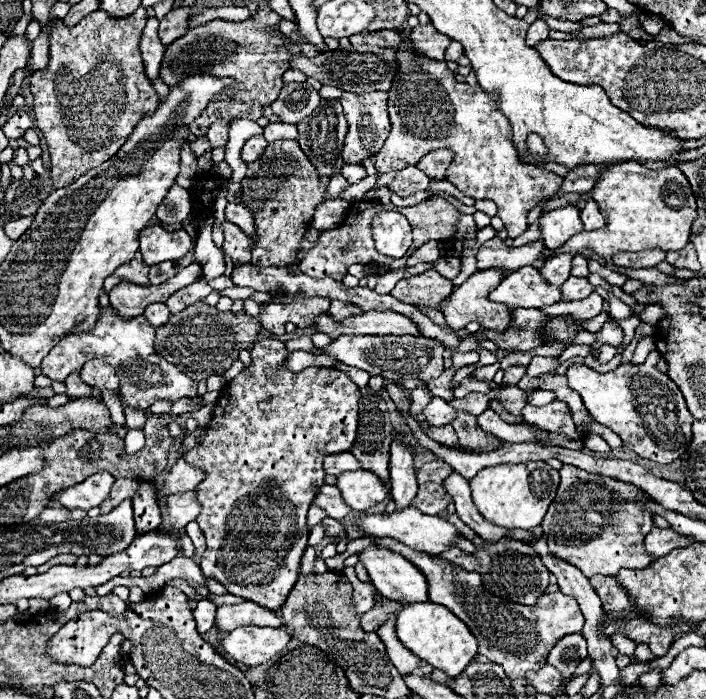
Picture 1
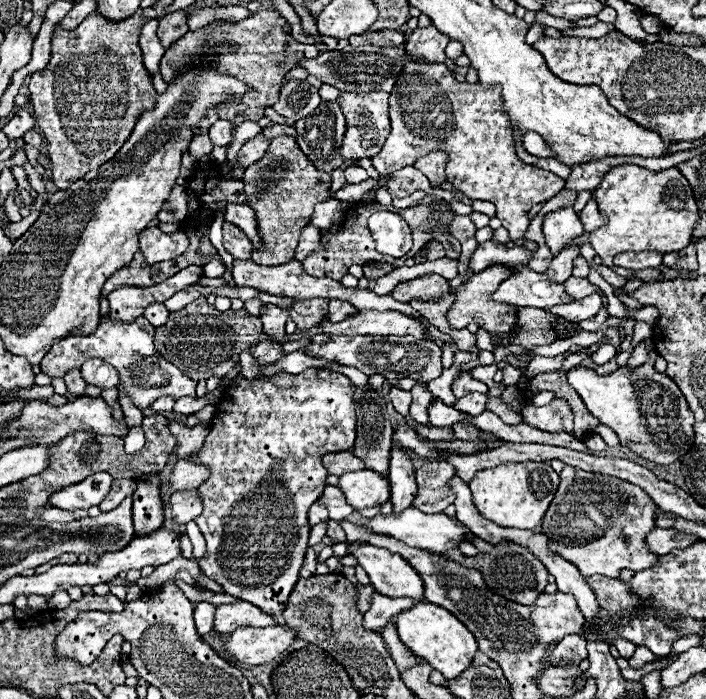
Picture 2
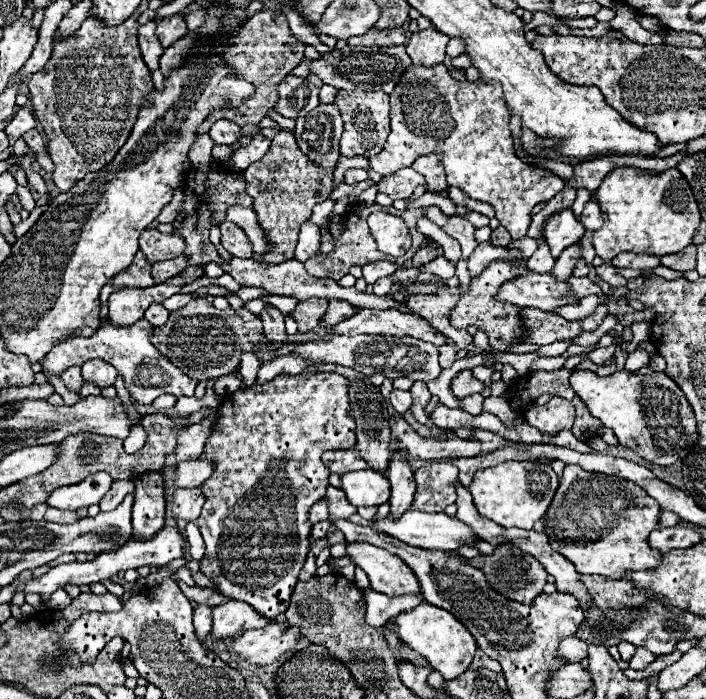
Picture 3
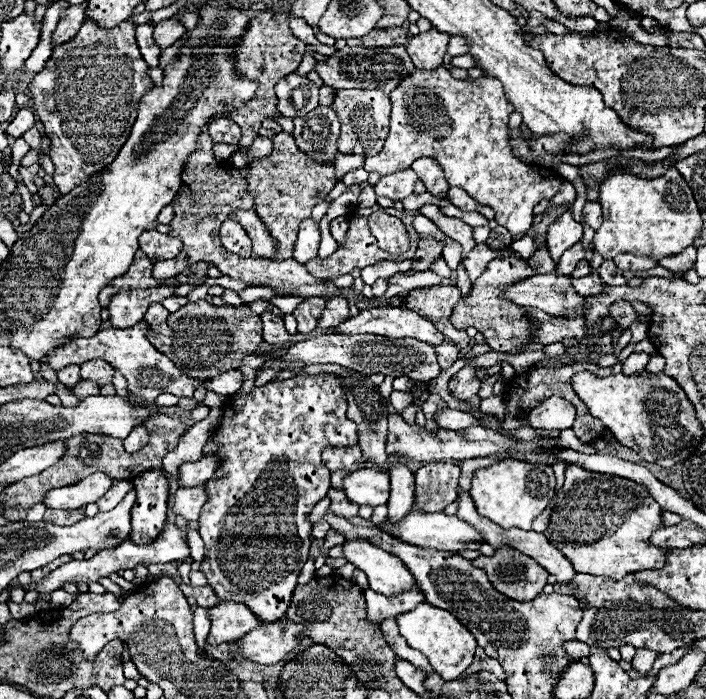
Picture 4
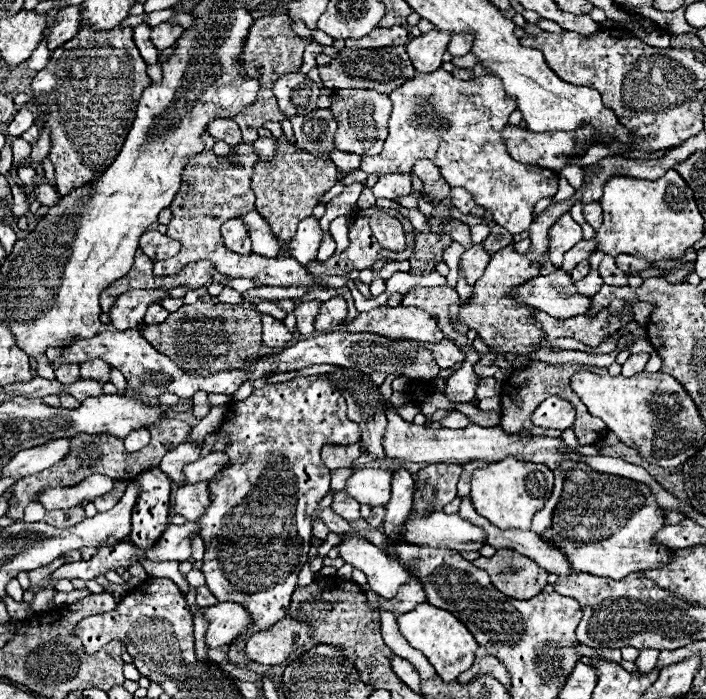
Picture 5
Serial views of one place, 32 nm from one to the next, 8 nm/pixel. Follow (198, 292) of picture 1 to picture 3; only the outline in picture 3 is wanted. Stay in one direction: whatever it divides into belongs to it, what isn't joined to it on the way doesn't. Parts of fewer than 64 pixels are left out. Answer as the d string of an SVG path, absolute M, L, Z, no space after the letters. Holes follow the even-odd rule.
M174 294L172 298L168 298L168 300L164 300L162 304L170 310L170 312L176 312L176 310L180 310L180 308L184 308L184 304L188 304L192 300L192 296L190 294Z

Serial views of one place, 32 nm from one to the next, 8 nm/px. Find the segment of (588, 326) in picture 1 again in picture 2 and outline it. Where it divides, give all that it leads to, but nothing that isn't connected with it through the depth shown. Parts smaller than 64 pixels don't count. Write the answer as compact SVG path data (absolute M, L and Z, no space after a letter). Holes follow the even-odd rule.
M602 307L594 317L579 322L579 328L581 330L594 332L600 328L608 316L609 314L605 314L604 307Z

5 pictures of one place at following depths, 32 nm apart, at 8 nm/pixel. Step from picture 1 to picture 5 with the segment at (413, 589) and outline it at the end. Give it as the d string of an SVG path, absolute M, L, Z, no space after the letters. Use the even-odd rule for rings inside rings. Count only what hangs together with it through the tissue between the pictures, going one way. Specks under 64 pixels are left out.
M340 534L342 542L336 544L334 548L340 552L340 558L362 570L372 586L372 590L386 598L392 600L400 588L400 584L408 582L408 572L396 562L390 560L382 548L370 544L366 538L360 534Z

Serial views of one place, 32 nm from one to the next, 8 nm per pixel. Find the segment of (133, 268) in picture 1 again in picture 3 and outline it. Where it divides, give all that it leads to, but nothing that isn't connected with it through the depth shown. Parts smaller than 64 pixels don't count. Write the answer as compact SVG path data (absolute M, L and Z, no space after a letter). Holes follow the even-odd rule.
M136 254L134 262L130 264L128 270L124 270L120 276L114 276L100 292L100 302L108 304L108 296L112 292L118 292L120 288L148 288L154 286L154 278L150 276L150 262L146 260L144 254Z

